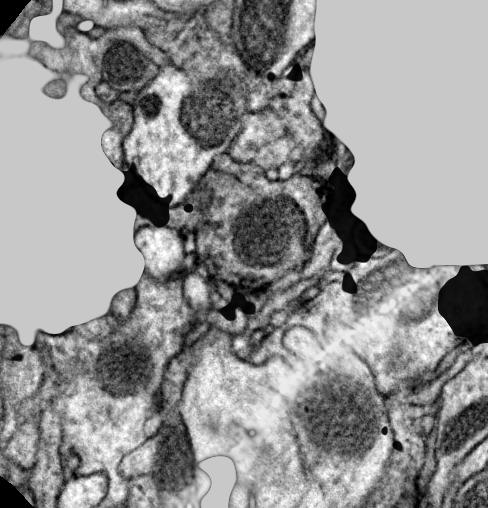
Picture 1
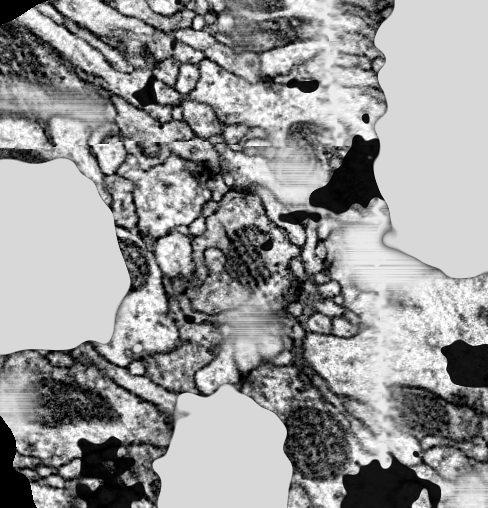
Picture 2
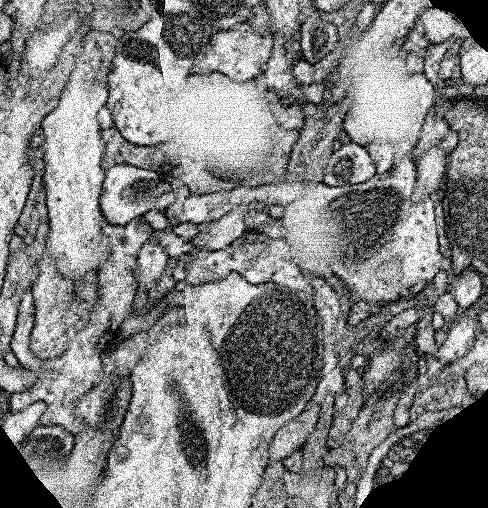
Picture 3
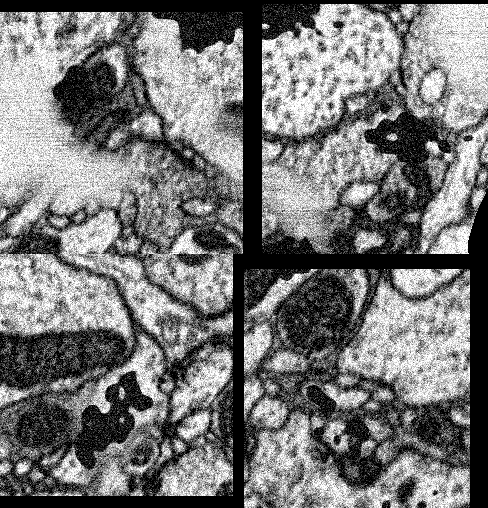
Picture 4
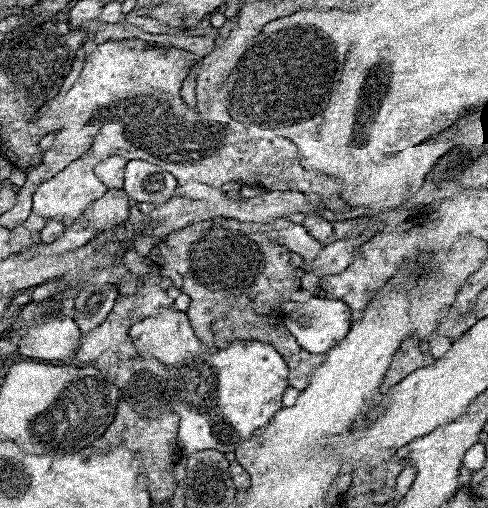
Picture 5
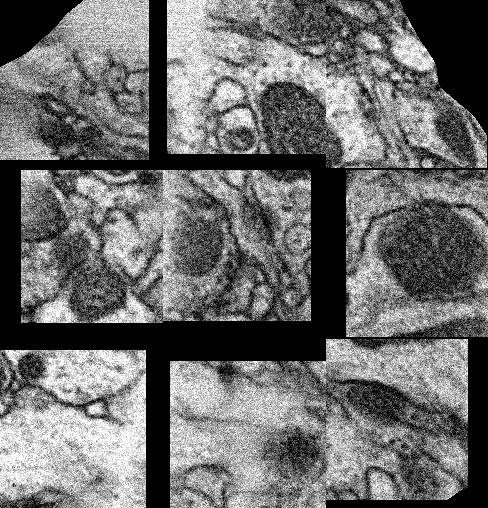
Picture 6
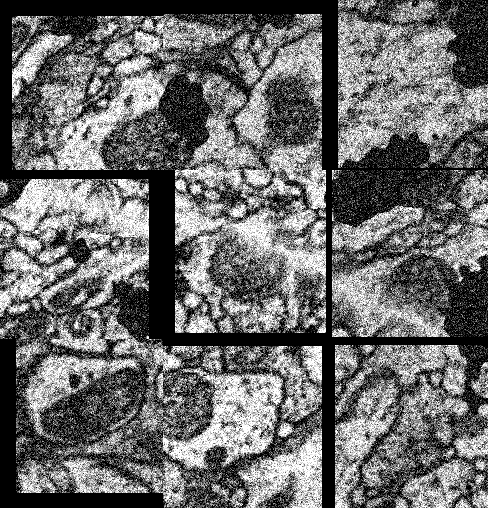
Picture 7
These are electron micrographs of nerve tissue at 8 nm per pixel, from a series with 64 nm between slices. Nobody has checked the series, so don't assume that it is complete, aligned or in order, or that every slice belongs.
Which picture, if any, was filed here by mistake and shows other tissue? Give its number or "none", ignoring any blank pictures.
4

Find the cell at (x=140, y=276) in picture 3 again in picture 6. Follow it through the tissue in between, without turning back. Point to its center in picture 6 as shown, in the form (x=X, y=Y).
(x=260, y=368)

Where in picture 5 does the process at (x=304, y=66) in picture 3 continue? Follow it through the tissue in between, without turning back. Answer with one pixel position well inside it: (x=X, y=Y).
(x=130, y=285)

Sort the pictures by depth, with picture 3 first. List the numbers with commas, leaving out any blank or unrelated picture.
3, 5, 6, 1, 7, 2

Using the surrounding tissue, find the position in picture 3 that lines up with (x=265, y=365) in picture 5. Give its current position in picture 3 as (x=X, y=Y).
(x=145, y=127)

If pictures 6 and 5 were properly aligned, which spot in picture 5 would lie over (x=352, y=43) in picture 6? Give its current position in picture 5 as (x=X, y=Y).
(x=75, y=28)

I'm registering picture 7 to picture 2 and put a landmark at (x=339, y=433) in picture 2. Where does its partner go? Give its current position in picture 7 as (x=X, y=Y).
(x=422, y=261)

